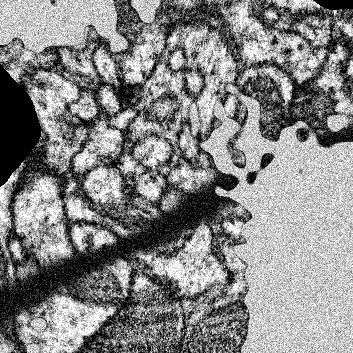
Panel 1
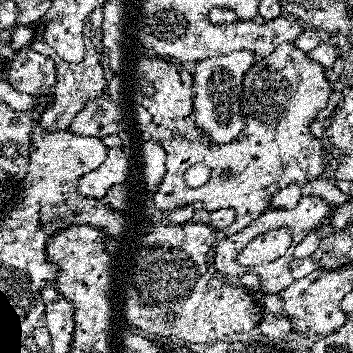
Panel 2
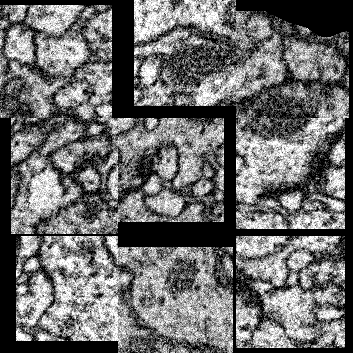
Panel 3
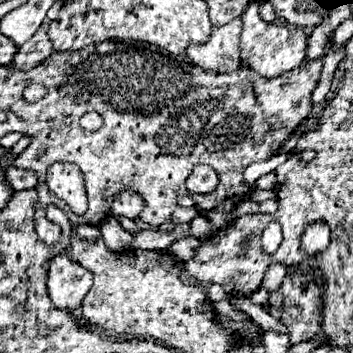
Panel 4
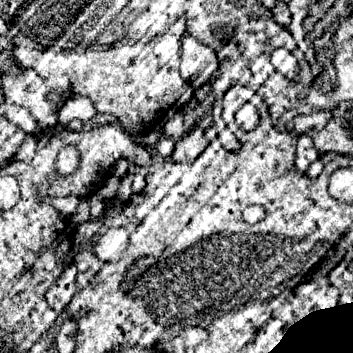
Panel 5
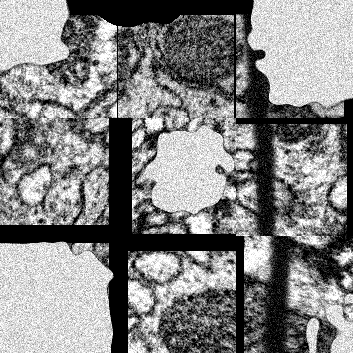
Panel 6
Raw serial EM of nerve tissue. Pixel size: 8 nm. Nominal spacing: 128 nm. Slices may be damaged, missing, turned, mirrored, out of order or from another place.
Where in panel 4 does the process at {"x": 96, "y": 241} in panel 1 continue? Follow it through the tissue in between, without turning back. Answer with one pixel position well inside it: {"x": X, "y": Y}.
{"x": 69, "y": 282}

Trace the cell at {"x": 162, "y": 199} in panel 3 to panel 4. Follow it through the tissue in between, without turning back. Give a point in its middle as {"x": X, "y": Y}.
{"x": 149, "y": 240}

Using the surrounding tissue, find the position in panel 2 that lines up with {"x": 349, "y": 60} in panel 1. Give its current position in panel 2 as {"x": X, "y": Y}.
{"x": 306, "y": 41}

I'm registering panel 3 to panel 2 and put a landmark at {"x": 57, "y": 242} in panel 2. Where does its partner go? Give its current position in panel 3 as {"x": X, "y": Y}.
{"x": 39, "y": 218}

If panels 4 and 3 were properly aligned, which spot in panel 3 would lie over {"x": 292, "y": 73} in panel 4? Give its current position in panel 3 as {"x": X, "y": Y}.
{"x": 331, "y": 89}

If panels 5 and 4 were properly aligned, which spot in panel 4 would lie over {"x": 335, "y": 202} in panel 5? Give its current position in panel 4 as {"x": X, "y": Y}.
{"x": 14, "y": 100}

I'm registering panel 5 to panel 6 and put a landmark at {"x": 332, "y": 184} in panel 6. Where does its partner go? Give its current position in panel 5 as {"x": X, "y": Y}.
{"x": 279, "y": 79}

